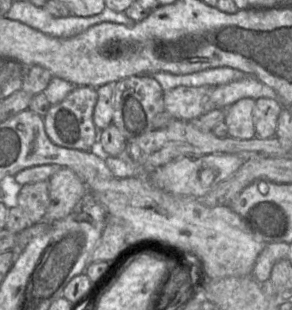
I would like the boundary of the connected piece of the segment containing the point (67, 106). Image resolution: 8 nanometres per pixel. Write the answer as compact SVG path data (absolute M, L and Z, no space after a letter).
M77 86L61 102L51 105L43 117L49 139L61 147L89 152L96 144L97 128L93 113L97 98L97 88Z

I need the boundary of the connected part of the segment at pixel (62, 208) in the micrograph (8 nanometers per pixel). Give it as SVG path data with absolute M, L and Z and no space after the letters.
M62 167L49 179L50 204L42 222L53 223L73 212L87 192L85 183L69 168Z

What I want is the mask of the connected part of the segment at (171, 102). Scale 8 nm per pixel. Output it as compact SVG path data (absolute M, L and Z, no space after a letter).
M179 86L164 92L164 110L175 119L195 120L204 114L202 99L216 86Z

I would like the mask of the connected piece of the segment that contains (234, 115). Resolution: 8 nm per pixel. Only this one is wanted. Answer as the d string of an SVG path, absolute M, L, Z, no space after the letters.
M242 98L226 109L224 122L229 137L248 140L256 136L253 122L254 105L254 99Z

